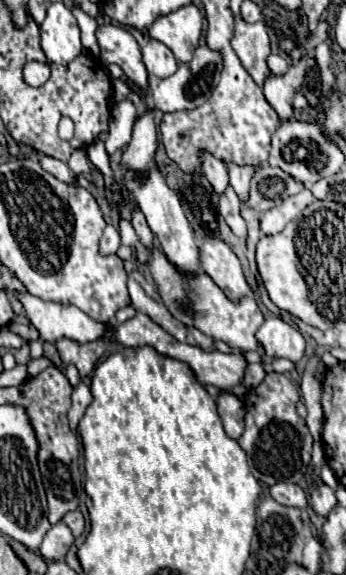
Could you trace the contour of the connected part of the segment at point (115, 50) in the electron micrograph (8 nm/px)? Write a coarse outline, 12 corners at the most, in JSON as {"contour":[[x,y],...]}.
{"contour":[[96,28],[104,64],[118,64],[136,86],[148,86],[140,46],[126,28]]}

